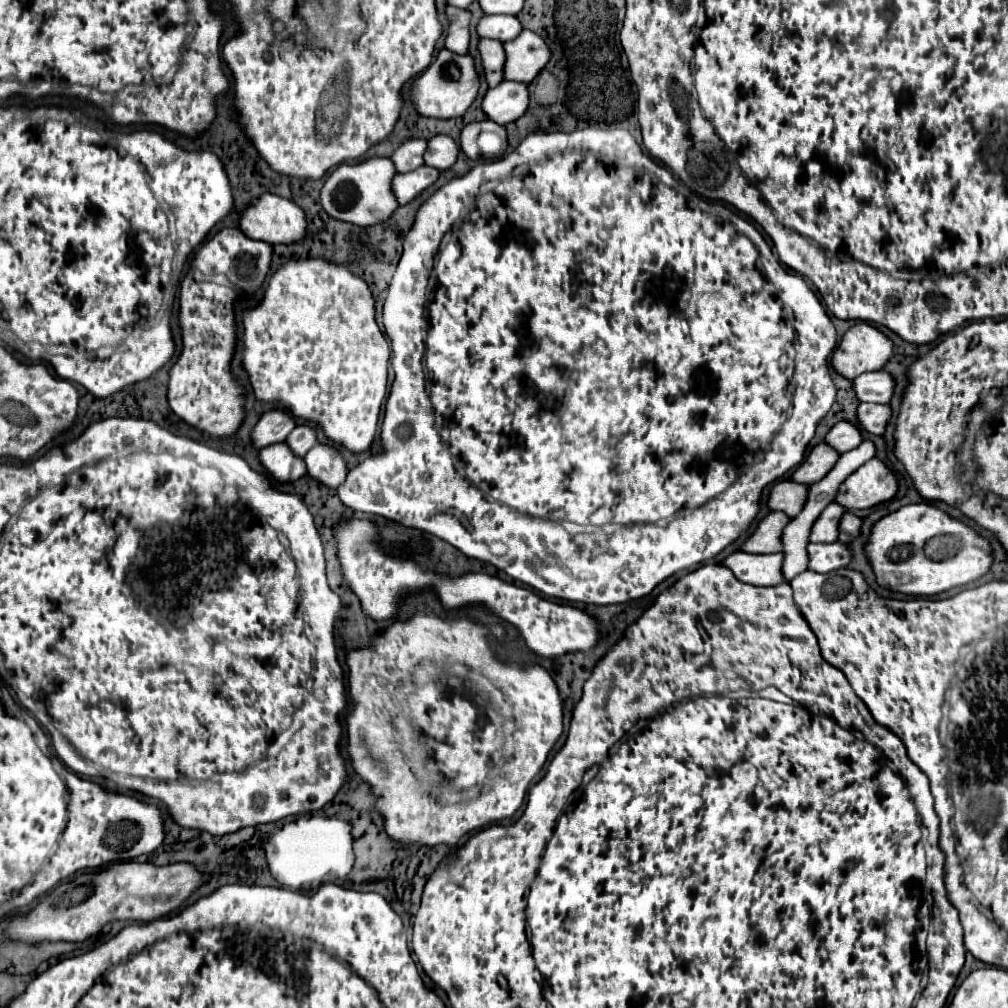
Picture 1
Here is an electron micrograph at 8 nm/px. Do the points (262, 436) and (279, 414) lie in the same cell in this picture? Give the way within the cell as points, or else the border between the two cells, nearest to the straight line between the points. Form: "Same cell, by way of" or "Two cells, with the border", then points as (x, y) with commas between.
Same cell, by way of (270, 425)

